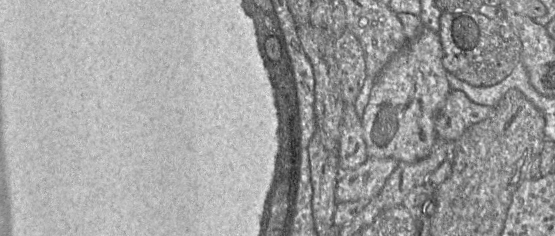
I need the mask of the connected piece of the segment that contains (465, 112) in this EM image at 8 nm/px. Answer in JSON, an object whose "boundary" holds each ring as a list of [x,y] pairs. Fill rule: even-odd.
{"boundary":[[[451,90],[435,119],[437,137],[452,143],[467,128],[492,116],[494,110],[474,103],[462,91]]]}

